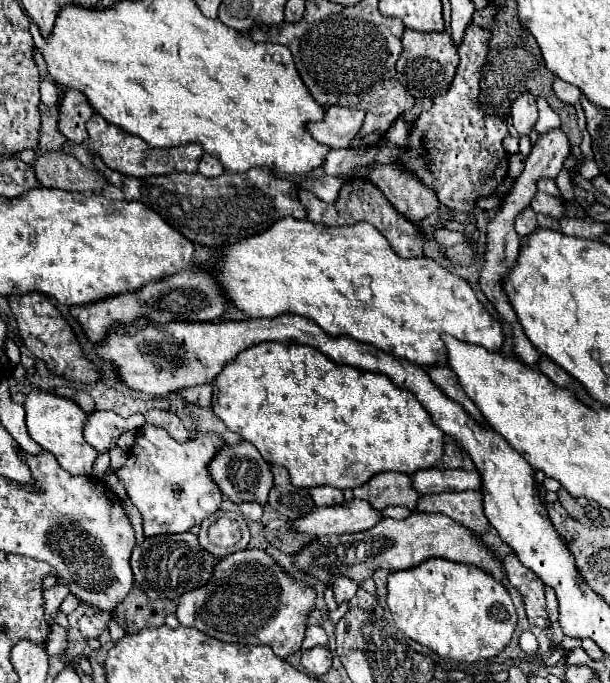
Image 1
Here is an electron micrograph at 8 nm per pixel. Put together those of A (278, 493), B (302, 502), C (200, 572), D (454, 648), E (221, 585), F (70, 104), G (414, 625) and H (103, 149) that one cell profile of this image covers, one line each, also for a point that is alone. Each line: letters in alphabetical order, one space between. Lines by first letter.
A B
C
D G
E
F
H

